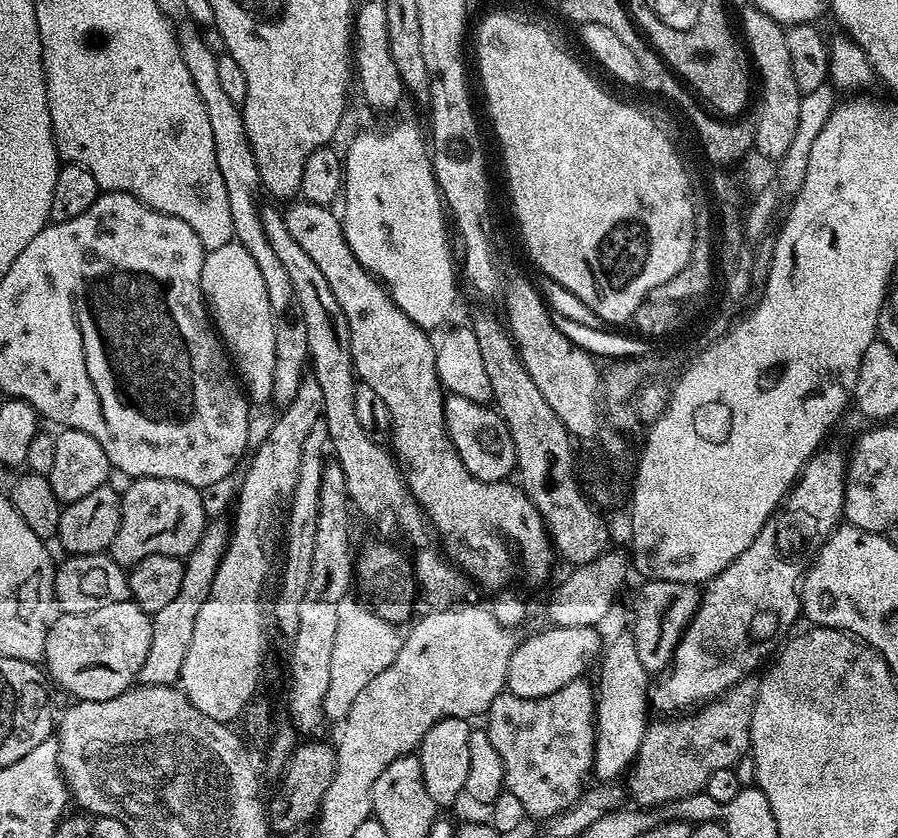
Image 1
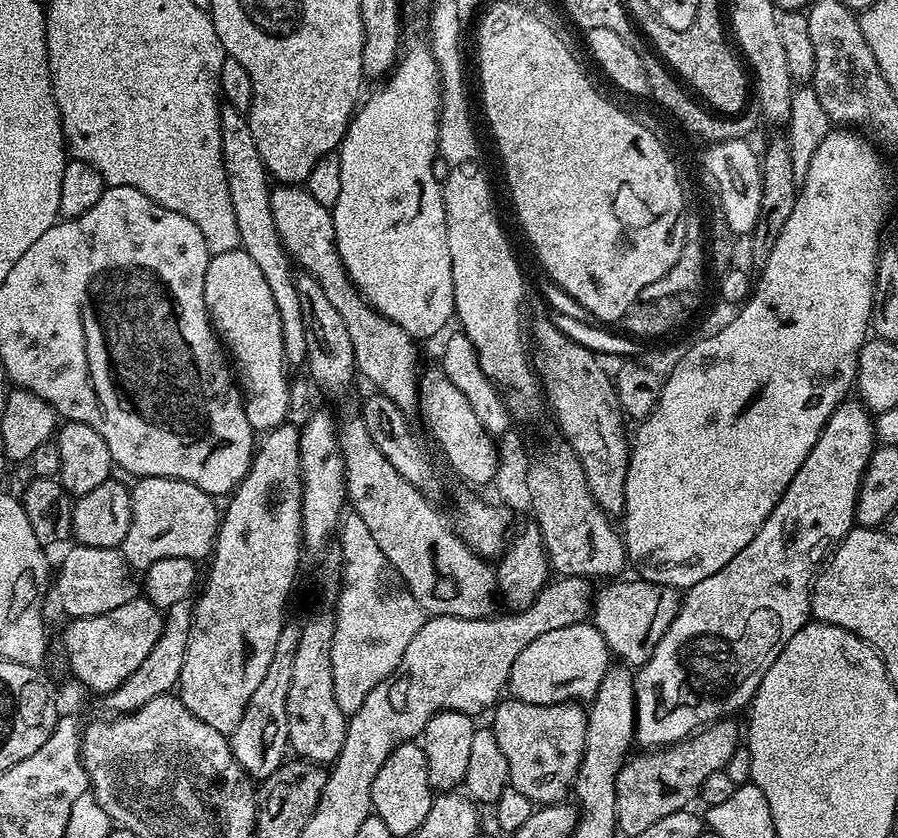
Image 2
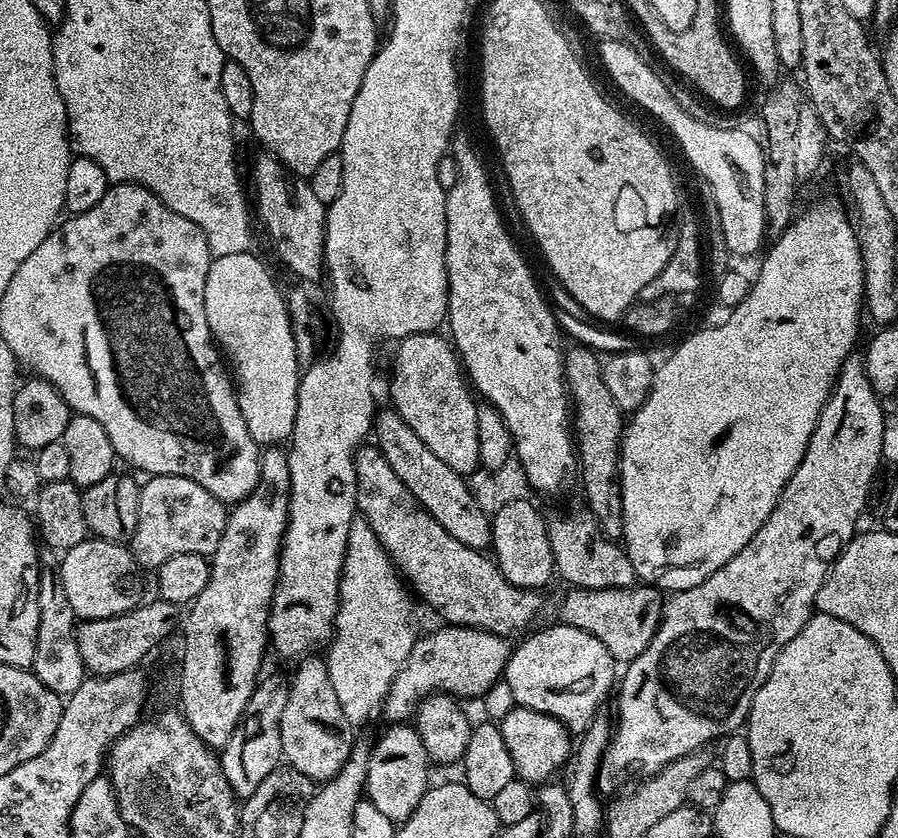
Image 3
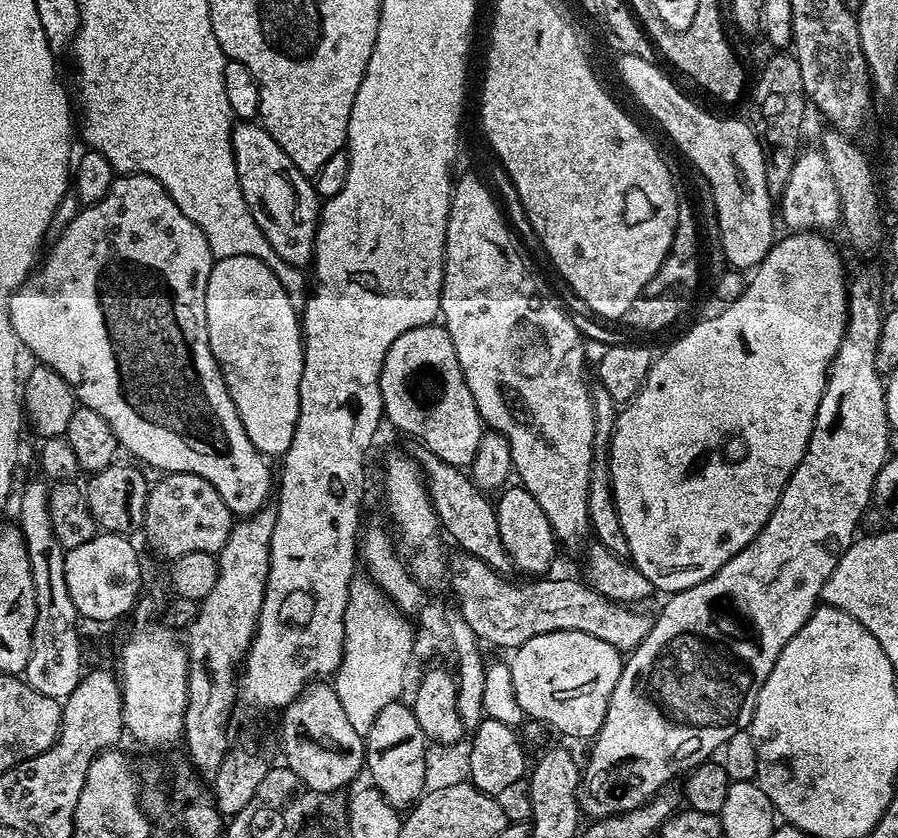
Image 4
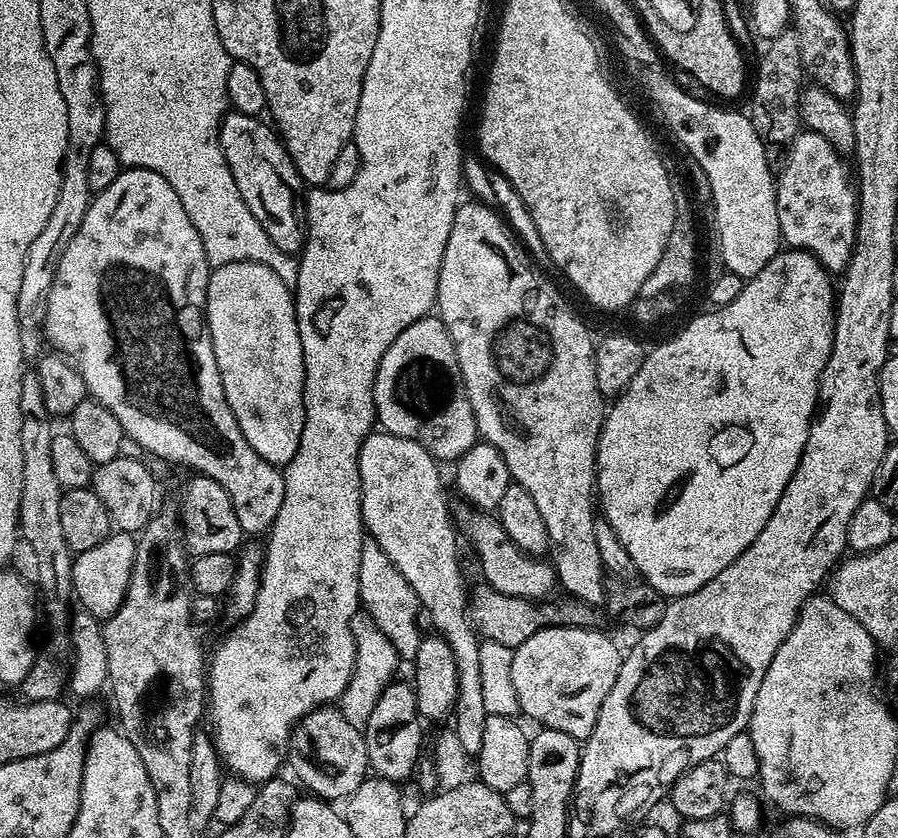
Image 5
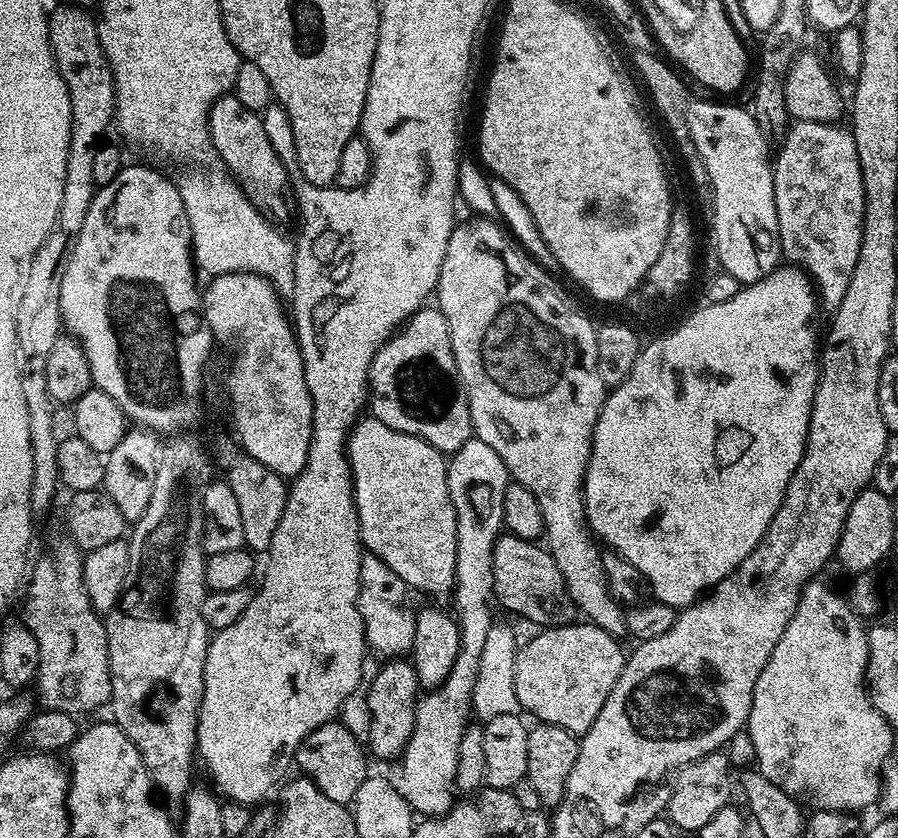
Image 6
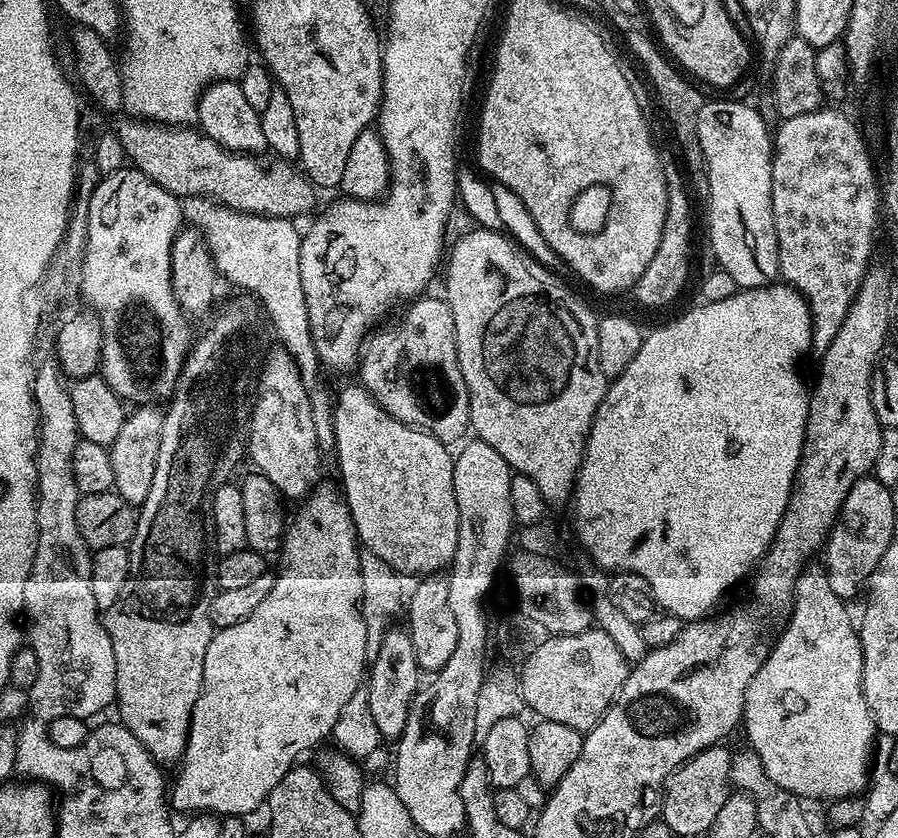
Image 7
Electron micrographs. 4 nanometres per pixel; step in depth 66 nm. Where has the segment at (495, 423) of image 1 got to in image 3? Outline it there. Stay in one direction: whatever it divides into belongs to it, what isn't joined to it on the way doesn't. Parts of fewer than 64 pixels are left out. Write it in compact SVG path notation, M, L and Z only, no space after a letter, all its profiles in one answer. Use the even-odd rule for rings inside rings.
M423 332L405 336L397 344L400 345L392 364L391 407L450 470L475 473L480 468L477 401L472 400L474 392L466 383L459 359L452 355L444 360L444 340L440 334Z

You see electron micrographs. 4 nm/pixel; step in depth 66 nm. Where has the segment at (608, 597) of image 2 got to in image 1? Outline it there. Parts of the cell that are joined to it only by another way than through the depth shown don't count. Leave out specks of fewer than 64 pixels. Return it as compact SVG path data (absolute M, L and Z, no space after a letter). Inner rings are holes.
M645 579L643 583L632 596L630 635L638 646L638 658L645 670L650 674L660 674L671 665L672 655L676 653L676 643L694 618L702 592L697 585L673 580Z

